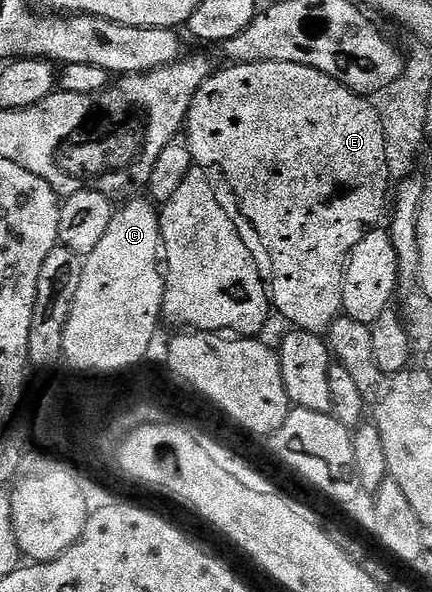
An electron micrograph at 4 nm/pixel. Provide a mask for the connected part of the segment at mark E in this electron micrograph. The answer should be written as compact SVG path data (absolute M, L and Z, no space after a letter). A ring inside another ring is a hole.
M257 61L247 65L231 64L230 69L211 72L210 78L196 91L196 99L192 99L190 113L184 126L185 140L190 143L195 166L207 171L220 169L226 181L238 199L238 209L254 224L254 233L262 240L266 253L270 256L270 269L274 272L274 281L269 282L268 292L278 313L287 321L287 326L303 329L309 333L325 334L332 323L342 313L342 280L346 270L346 261L350 252L364 239L366 230L379 224L382 212L388 209L388 194L392 189L392 178L386 166L386 147L384 127L375 106L361 93L353 93L336 79L316 71L312 67L304 67L300 63L276 63L275 61Z

